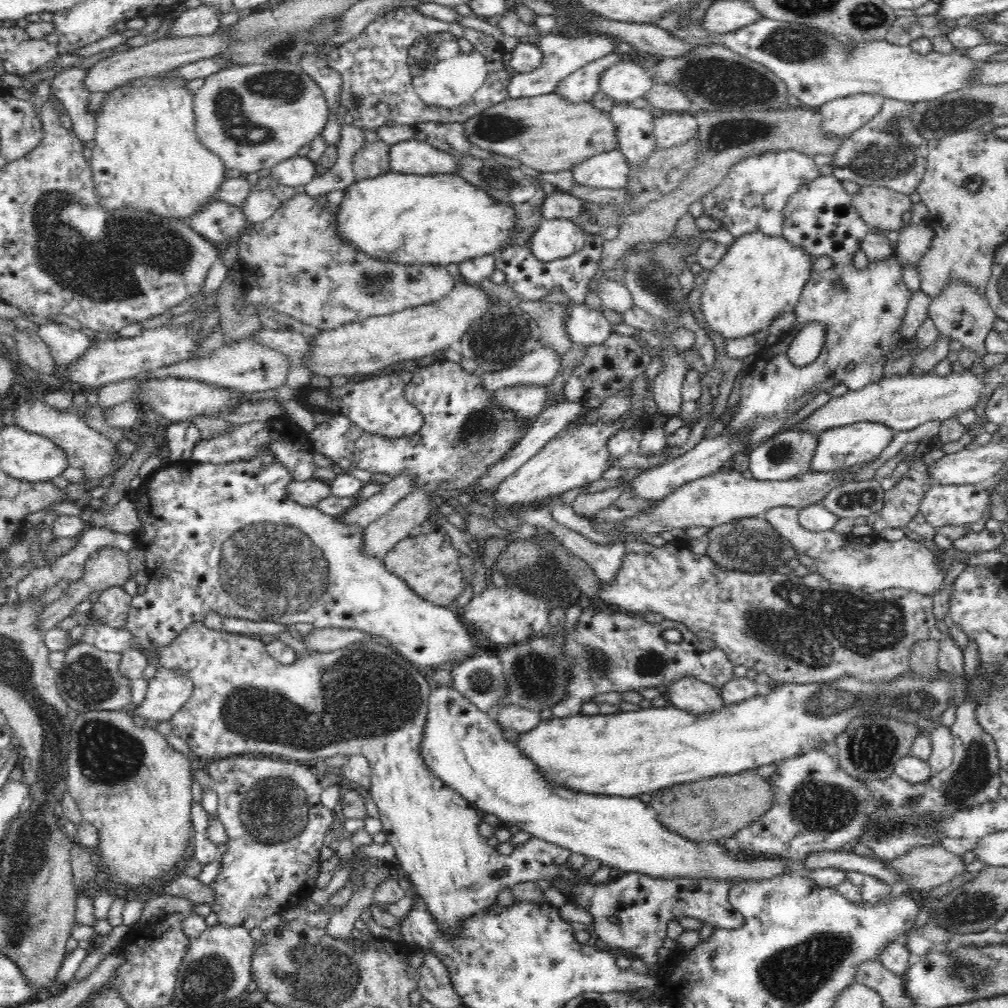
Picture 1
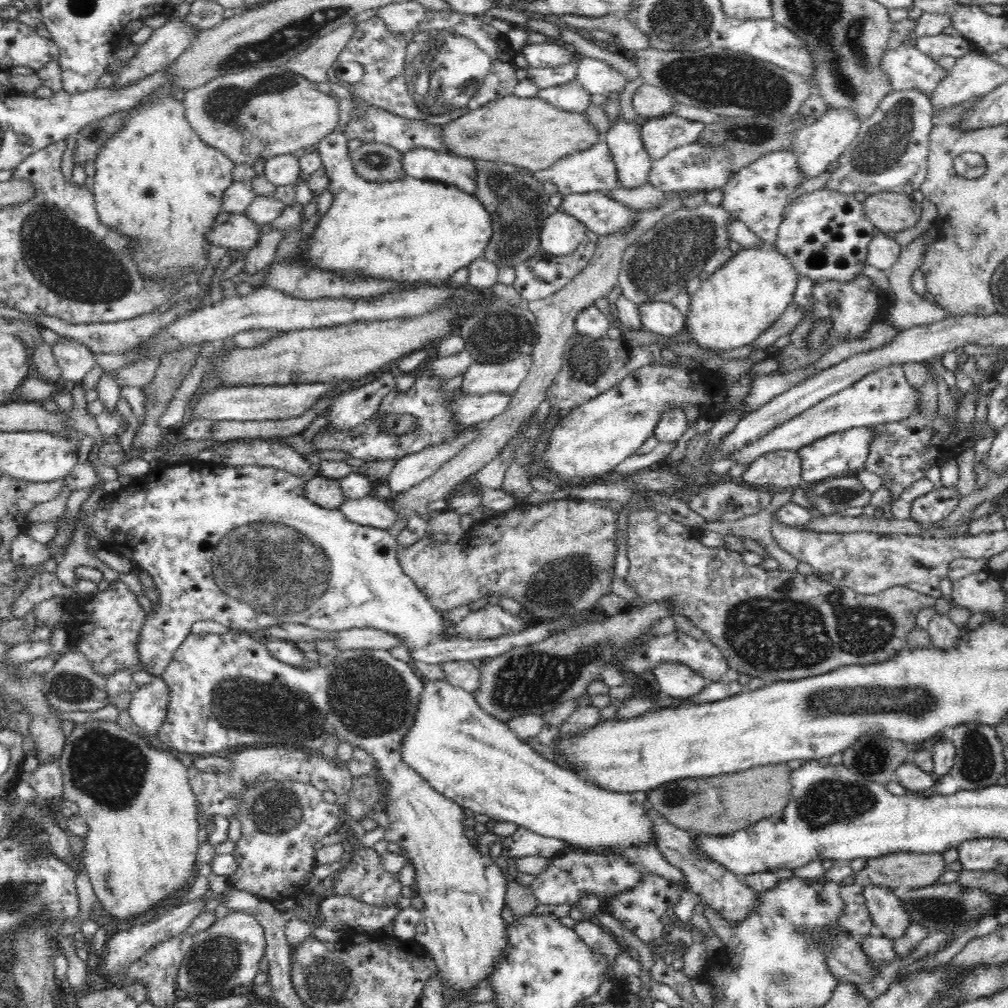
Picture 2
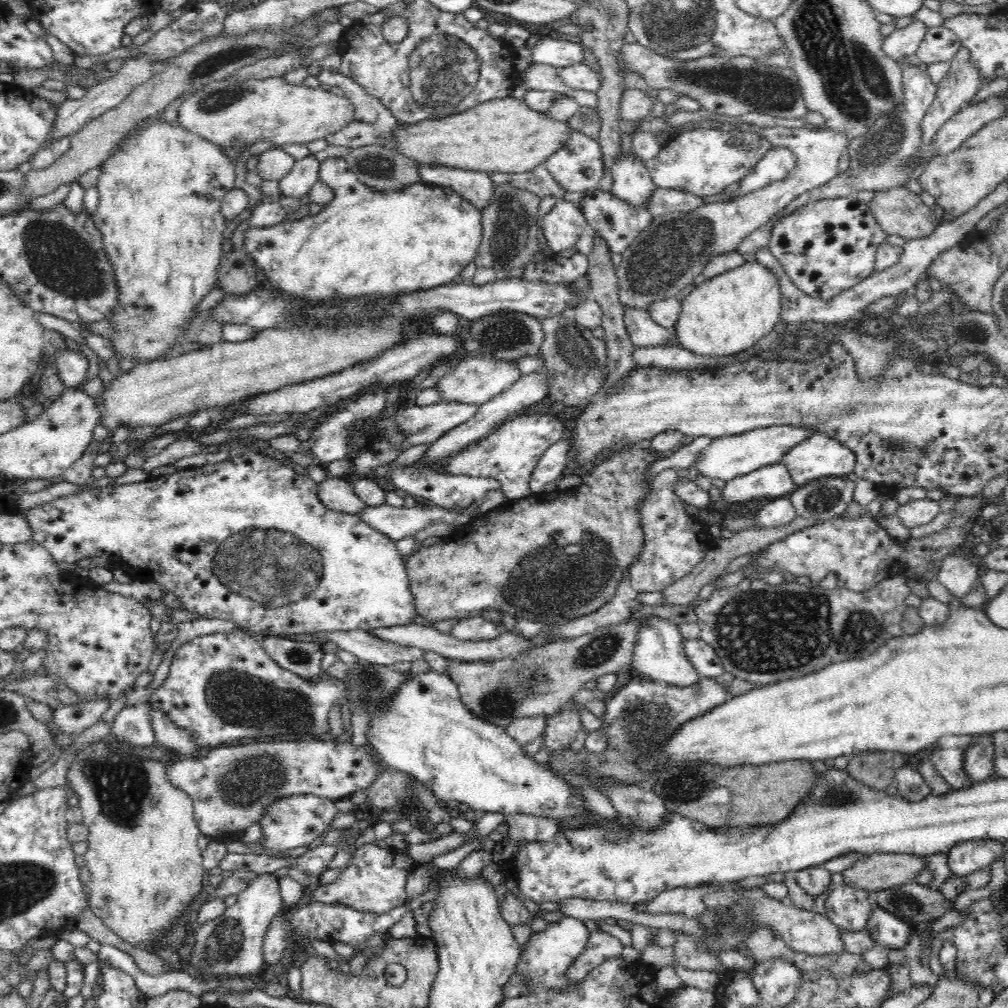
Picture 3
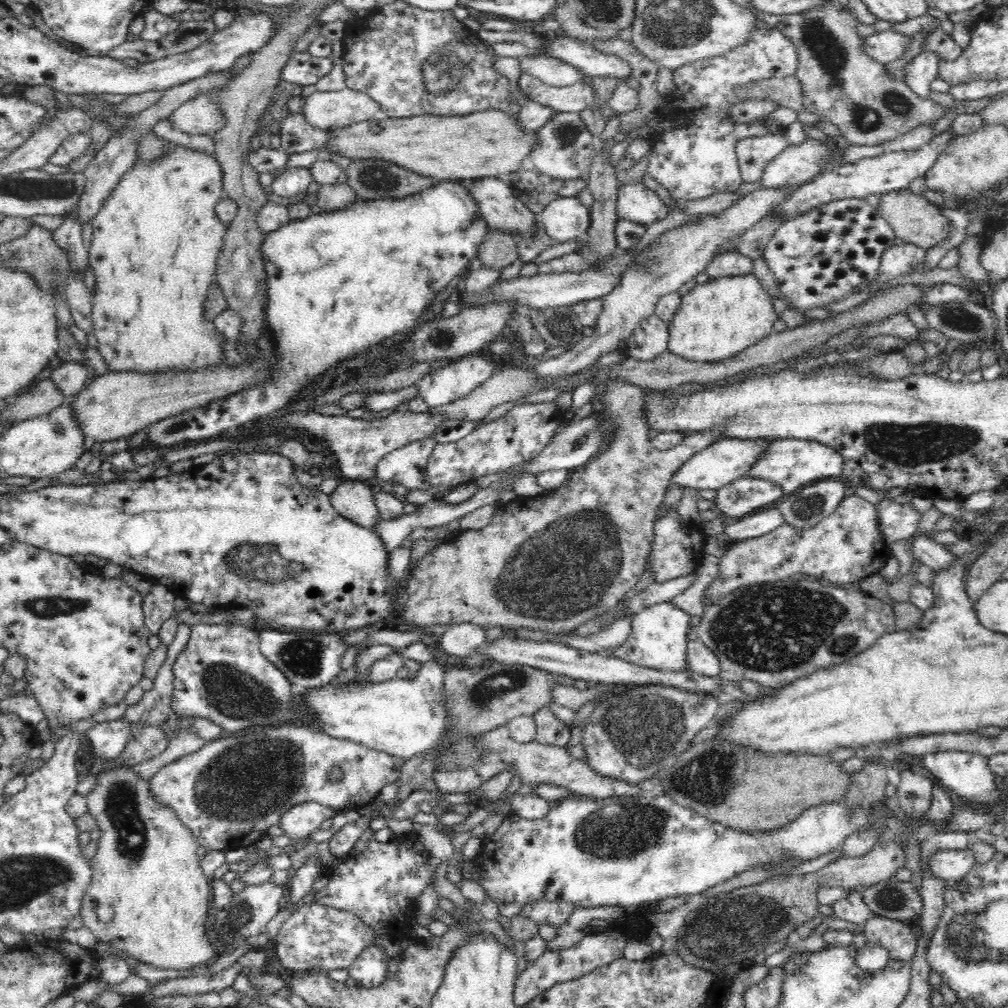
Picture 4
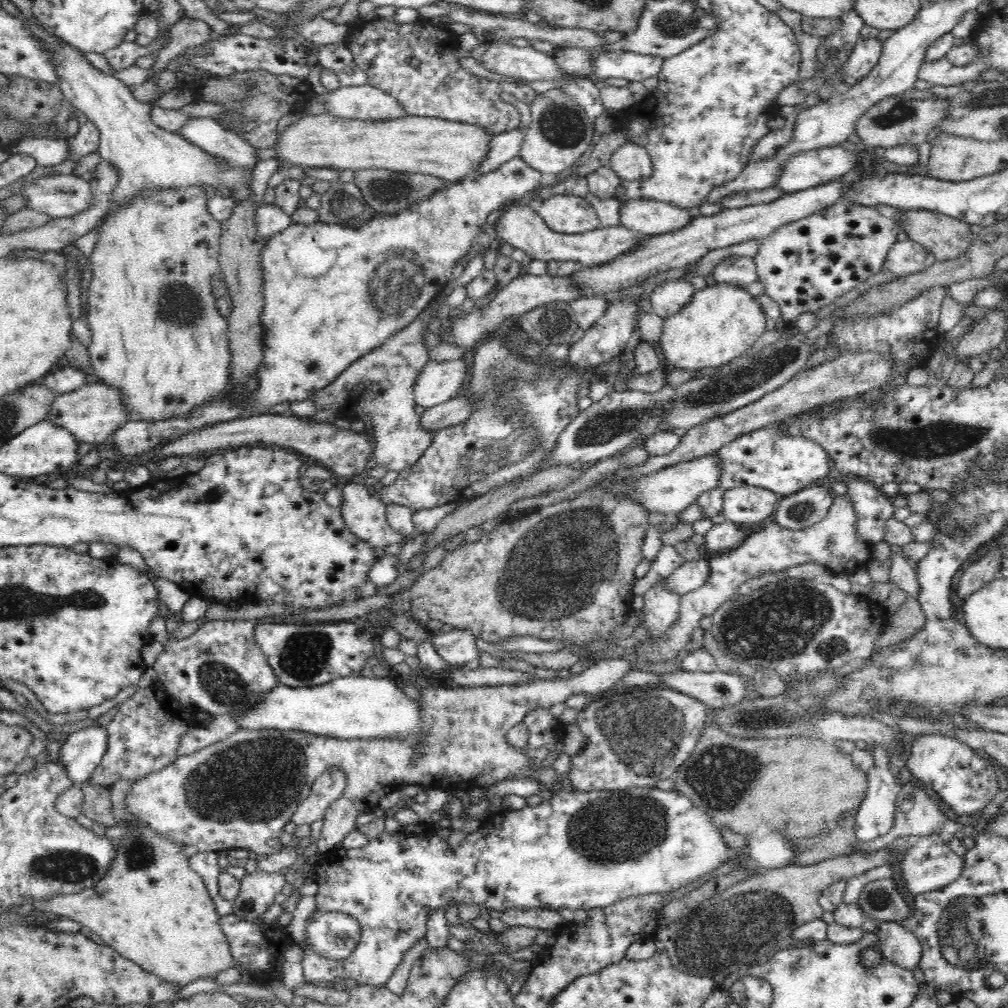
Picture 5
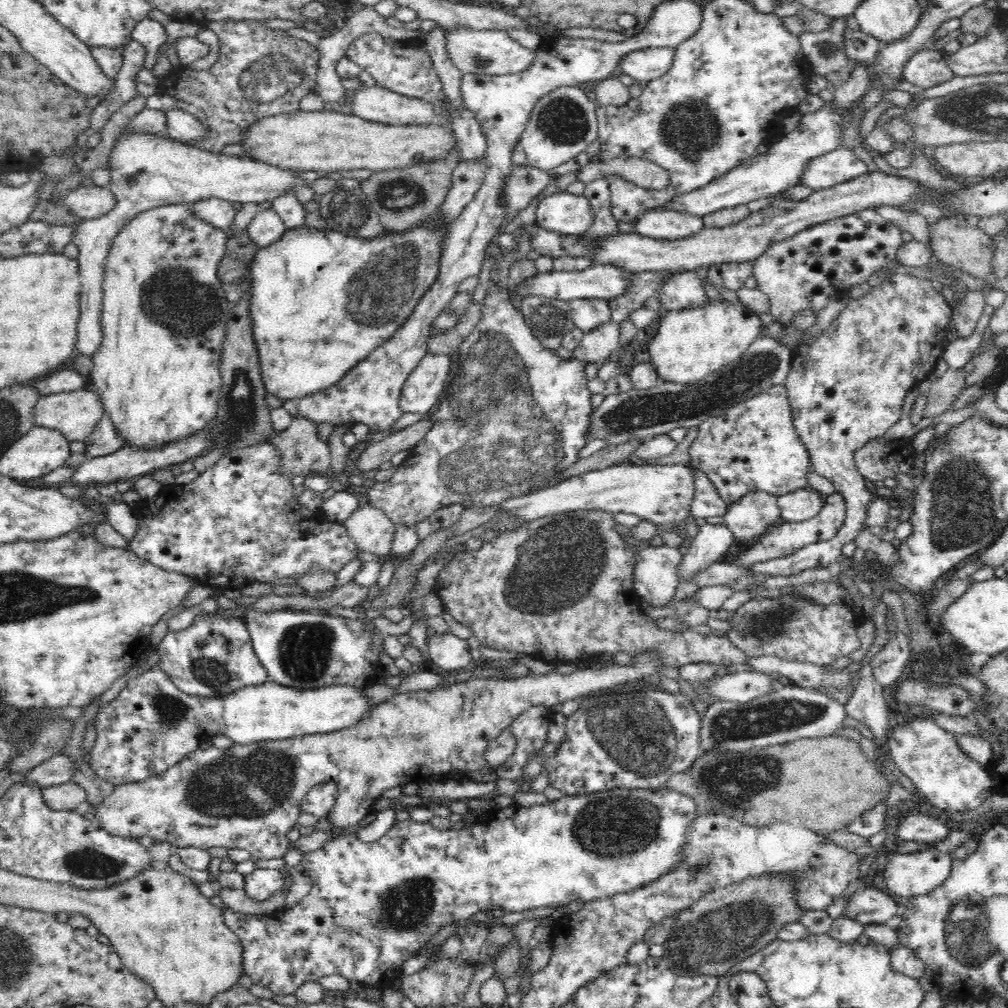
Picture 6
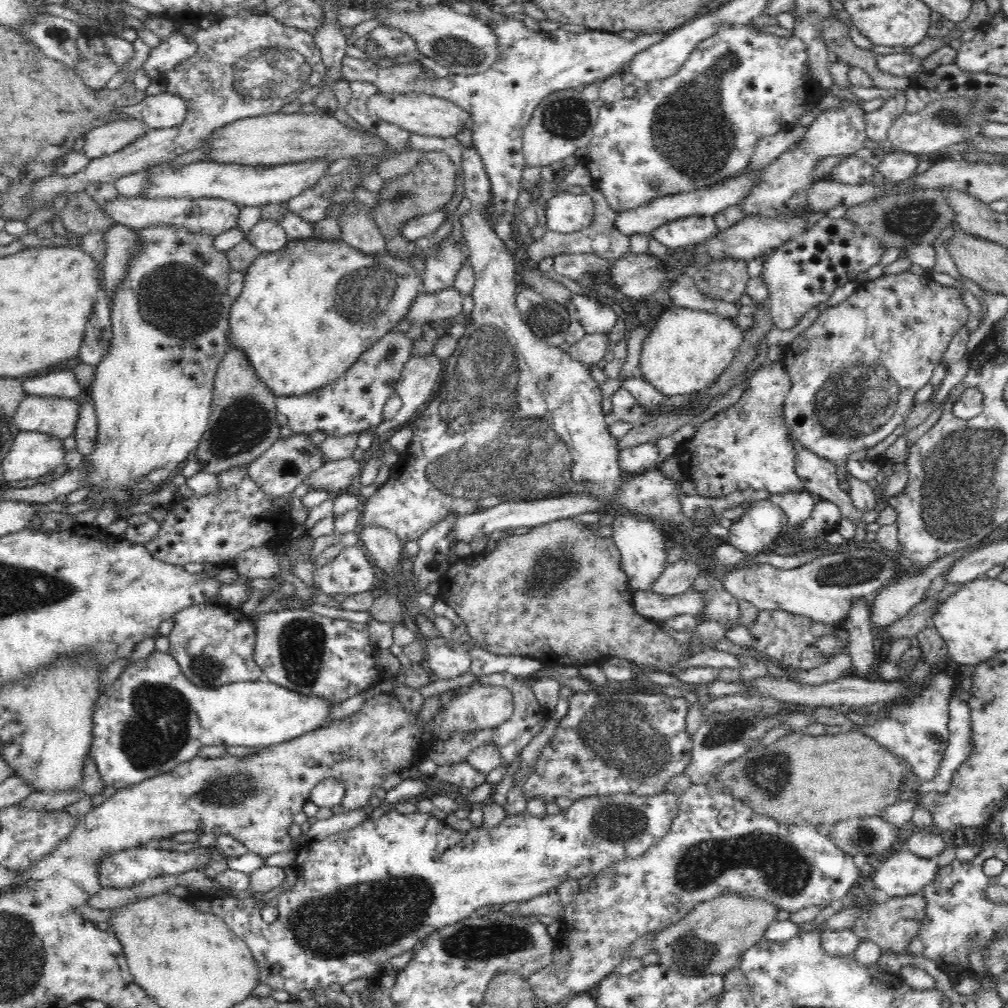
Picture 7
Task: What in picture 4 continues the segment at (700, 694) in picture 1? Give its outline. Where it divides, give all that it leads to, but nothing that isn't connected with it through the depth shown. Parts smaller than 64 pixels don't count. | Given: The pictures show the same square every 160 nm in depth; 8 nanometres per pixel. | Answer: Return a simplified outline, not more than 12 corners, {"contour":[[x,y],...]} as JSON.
{"contour":[[659,602],[632,616],[612,652],[662,672],[686,670],[690,615]]}

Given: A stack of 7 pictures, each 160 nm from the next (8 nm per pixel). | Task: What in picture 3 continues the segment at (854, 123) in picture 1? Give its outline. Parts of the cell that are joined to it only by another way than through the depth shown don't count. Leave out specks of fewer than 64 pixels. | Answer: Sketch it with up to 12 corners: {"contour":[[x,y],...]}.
{"contour":[[744,123],[796,166],[746,196],[654,216],[621,253],[623,308],[676,297],[847,152],[830,127]]}

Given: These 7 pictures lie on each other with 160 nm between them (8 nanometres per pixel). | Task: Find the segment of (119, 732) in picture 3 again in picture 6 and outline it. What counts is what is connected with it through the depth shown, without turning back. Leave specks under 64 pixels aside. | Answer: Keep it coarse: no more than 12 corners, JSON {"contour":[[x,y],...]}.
{"contour":[[56,754],[22,782],[48,788],[71,782],[75,762]]}

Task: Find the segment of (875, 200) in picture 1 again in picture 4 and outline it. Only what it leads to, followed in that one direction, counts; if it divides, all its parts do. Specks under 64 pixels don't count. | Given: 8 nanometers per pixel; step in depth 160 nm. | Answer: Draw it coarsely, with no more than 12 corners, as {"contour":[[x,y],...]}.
{"contour":[[908,188],[877,207],[895,235],[929,249],[948,236],[938,206]]}

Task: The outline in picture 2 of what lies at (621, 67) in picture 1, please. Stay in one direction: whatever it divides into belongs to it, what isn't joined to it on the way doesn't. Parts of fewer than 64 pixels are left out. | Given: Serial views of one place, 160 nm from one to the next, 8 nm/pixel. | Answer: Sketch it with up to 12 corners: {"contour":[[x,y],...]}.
{"contour":[[582,56],[576,79],[590,94],[631,84],[606,62]]}

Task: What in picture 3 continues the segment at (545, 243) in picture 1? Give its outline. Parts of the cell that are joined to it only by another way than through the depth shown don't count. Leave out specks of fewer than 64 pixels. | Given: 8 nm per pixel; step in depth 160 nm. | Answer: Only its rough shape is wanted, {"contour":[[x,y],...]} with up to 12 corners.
{"contour":[[562,199],[541,218],[548,248],[575,246],[589,224]]}

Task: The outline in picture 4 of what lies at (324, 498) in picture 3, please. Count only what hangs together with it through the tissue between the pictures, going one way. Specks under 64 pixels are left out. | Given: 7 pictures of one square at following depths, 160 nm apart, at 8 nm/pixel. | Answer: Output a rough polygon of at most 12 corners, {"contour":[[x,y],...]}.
{"contour":[[362,481],[337,484],[326,496],[354,523],[374,528],[381,514]]}

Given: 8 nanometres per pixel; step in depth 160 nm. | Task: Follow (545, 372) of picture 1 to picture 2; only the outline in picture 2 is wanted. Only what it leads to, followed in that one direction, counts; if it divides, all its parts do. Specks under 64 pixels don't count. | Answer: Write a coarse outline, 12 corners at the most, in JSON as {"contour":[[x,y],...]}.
{"contour":[[532,355],[504,364],[473,362],[464,395],[514,395],[532,368]]}

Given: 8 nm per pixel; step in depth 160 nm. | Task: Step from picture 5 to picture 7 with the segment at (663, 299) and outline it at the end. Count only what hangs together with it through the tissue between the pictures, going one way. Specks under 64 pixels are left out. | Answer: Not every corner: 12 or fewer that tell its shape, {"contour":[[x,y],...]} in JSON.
{"contour":[[690,273],[667,290],[675,307],[709,311],[731,319],[734,303],[701,294]]}

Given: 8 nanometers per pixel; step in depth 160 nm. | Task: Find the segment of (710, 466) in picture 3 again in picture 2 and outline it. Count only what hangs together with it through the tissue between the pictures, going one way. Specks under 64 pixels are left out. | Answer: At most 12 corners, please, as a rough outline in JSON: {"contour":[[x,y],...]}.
{"contour":[[884,366],[729,459],[801,449],[835,432],[915,416],[920,392]]}

